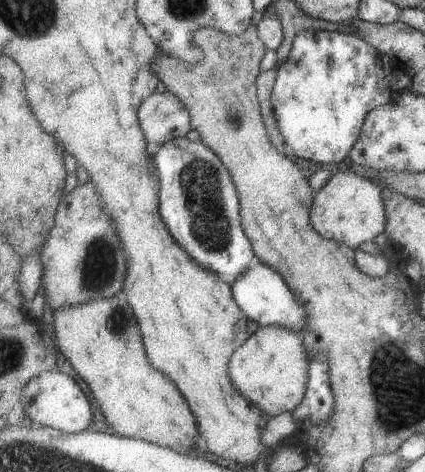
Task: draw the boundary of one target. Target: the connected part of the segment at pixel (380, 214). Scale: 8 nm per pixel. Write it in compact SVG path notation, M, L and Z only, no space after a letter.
M335 172L328 184L317 193L311 215L312 226L324 238L358 250L364 242L372 242L382 232L387 232L388 215L383 189L381 183L375 184L357 172Z

